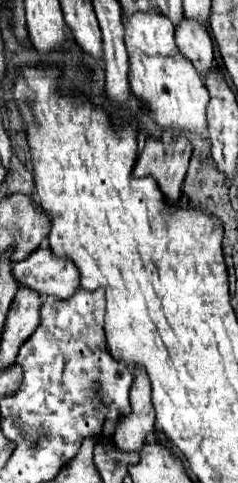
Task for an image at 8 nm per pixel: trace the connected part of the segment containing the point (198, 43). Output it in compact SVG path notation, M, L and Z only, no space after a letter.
M183 19L175 29L175 43L201 77L207 77L215 69L213 41L209 37L209 31L197 21Z

